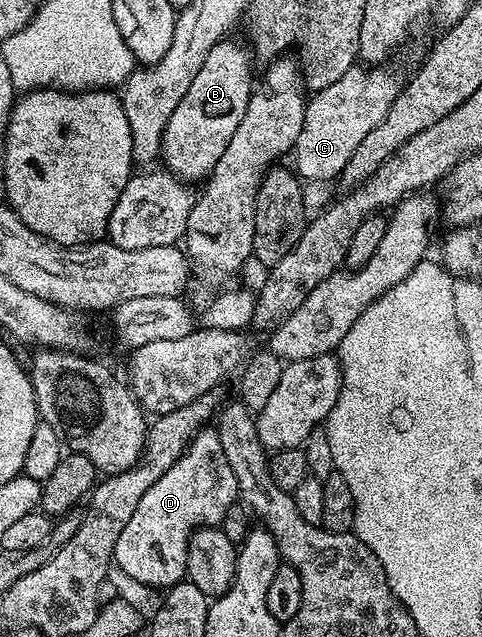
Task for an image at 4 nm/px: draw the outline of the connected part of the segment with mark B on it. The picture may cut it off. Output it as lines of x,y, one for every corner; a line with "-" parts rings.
229,41
217,42
215,48
207,52
199,76
195,76
191,88
187,88
187,96
179,100
179,108
171,112
171,120
167,120
167,128
161,137
164,165
170,174
189,184
208,179
215,164
219,164
219,156
227,152
227,144
231,144
231,136
235,136
235,128
239,128
239,120
243,120
243,112
249,107
249,95
254,85
249,75
251,54
244,45
241,47
239,43

